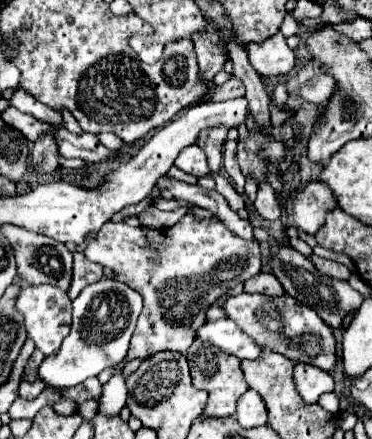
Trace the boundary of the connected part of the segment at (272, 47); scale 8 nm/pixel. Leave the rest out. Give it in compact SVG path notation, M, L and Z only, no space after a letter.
M276 33L262 43L248 43L246 53L250 57L250 65L254 65L254 69L262 77L286 75L296 65L296 55L286 45L282 33Z

